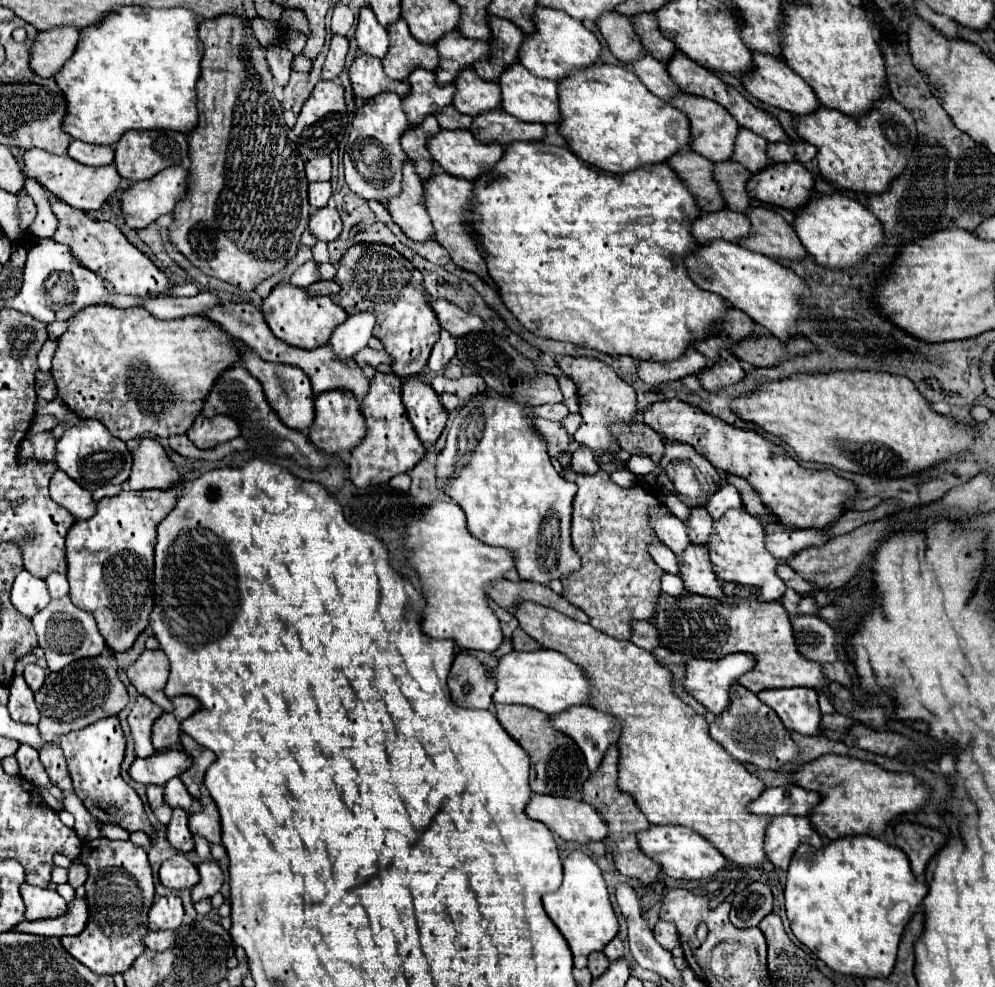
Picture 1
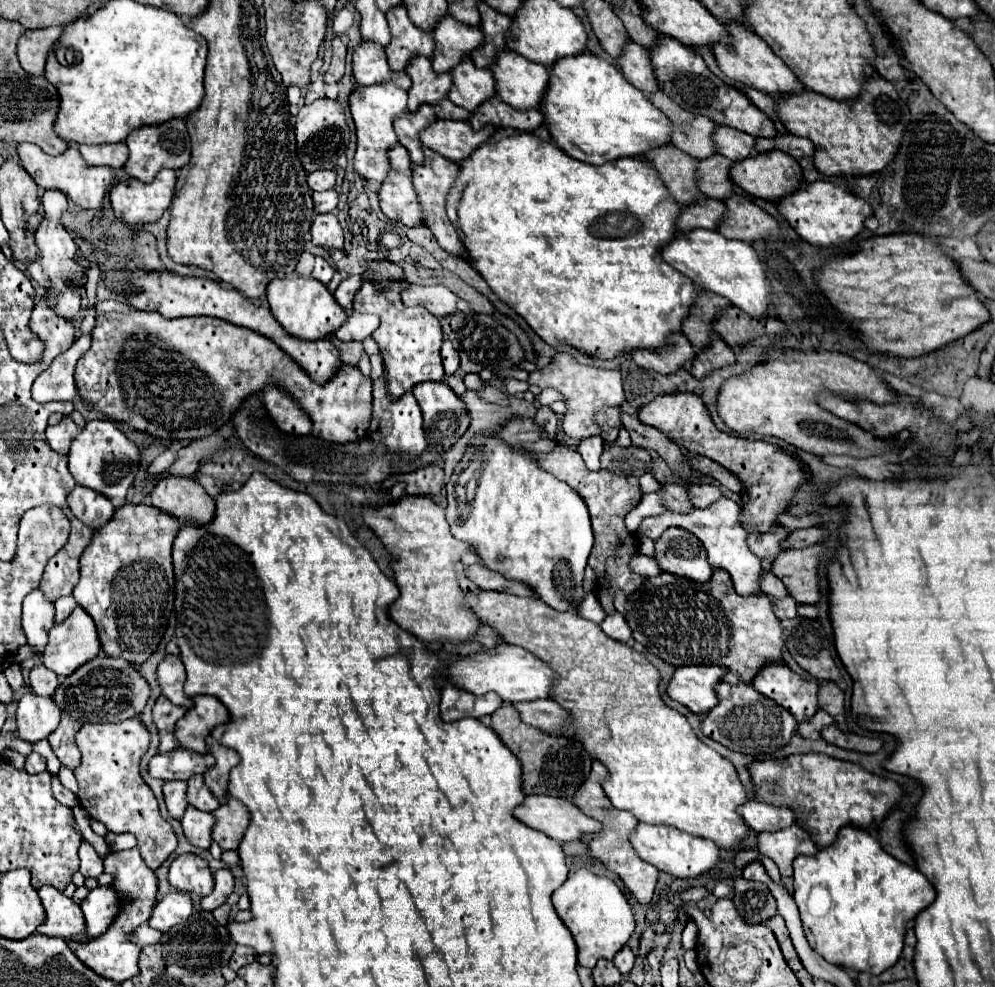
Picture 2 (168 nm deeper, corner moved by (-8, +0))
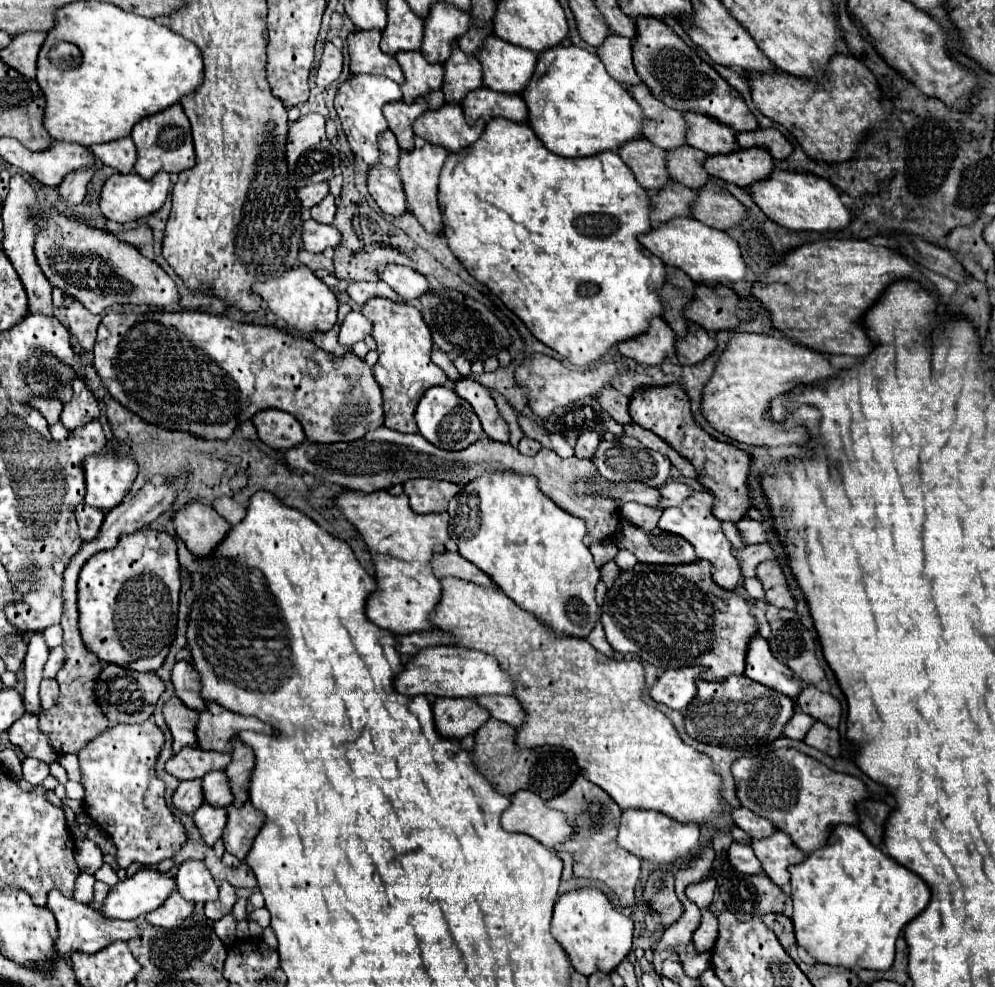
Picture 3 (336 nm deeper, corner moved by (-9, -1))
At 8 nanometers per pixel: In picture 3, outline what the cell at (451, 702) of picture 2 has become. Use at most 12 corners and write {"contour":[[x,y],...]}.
{"contour":[[436,698],[438,732],[464,738],[490,718],[474,698]]}

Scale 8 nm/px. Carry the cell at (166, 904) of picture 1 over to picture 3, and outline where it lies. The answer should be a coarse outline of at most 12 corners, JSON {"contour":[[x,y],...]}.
{"contour":[[172,892],[146,922],[176,928],[192,914],[192,902]]}

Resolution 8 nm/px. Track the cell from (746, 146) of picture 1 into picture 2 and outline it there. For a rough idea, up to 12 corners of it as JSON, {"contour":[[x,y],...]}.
{"contour":[[717,125],[711,139],[731,161],[747,159],[755,137]]}

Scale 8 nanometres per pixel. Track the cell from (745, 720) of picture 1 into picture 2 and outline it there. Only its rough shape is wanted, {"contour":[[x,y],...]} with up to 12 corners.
{"contour":[[747,683],[715,685],[701,733],[747,755],[775,753],[797,729]]}

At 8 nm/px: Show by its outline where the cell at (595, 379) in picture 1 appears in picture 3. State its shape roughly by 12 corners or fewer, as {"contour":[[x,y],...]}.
{"contour":[[544,354],[516,368],[530,408],[550,418],[578,398],[598,396],[616,364],[568,370]]}

